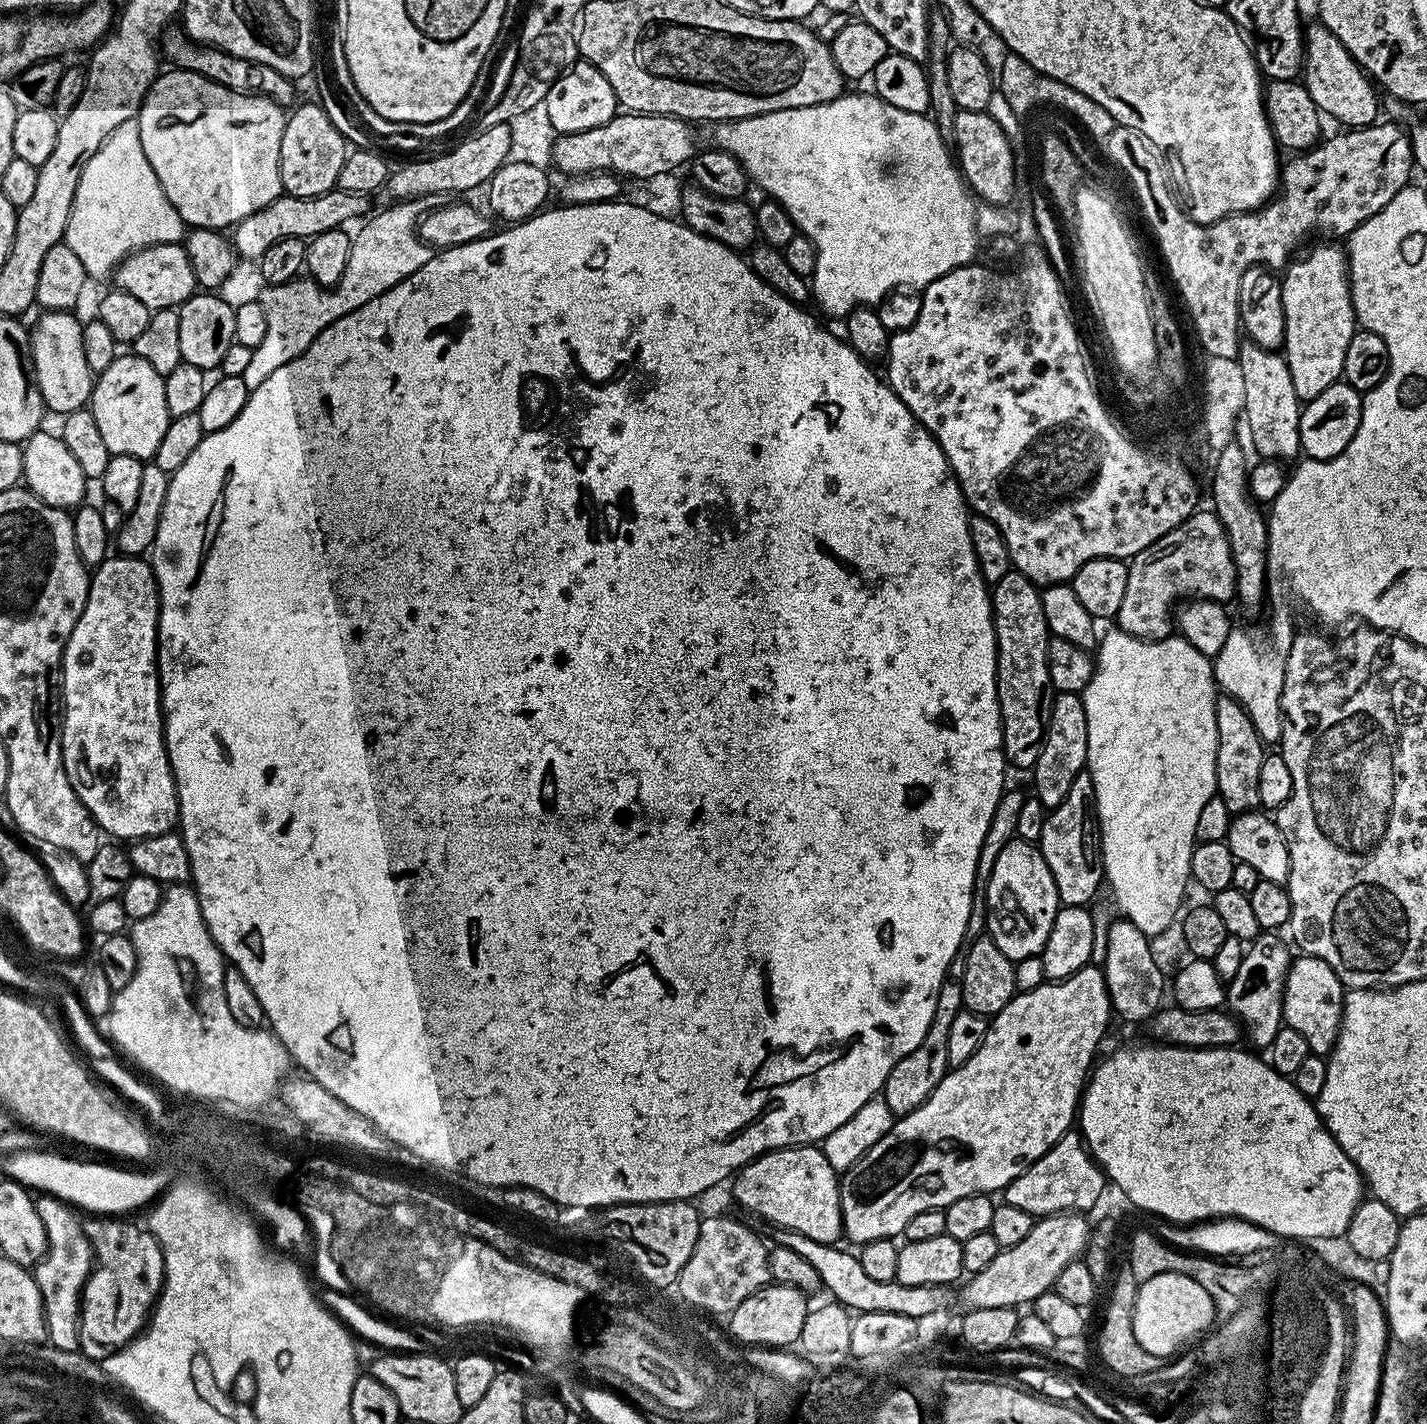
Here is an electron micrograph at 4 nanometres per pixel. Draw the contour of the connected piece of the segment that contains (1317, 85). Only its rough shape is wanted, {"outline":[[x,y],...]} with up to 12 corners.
{"outline":[[1319,22],[1304,29],[1302,83],[1345,129],[1377,123],[1367,72]]}

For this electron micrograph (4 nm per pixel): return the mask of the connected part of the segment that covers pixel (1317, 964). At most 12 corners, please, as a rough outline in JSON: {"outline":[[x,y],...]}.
{"outline":[[1297,955],[1284,1024],[1327,1057],[1346,986],[1322,958]]}

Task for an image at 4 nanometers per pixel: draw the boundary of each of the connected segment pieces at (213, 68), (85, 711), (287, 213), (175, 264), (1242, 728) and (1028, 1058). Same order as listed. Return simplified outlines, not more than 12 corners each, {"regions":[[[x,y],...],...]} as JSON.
{"regions":[[[180,26],[163,33],[177,69],[235,92],[297,103],[293,77],[211,46]],[[109,555],[64,647],[60,749],[109,837],[171,832],[151,563]],[[365,193],[281,194],[235,225],[256,262],[274,242],[307,241],[369,215]],[[157,242],[117,266],[115,287],[153,310],[198,288],[180,242]],[[1233,696],[1216,698],[1216,791],[1234,814],[1260,808],[1266,755]],[[1104,969],[1017,991],[839,1177],[843,1235],[996,1194],[1073,1127]]]}

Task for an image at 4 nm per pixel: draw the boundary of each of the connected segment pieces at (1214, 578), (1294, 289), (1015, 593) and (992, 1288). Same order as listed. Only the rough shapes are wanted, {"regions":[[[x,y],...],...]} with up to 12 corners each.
{"regions":[[[1215,511],[1193,512],[1127,561],[1115,623],[1173,635],[1179,596],[1236,596]],[[1343,247],[1282,276],[1282,355],[1302,402],[1343,377],[1358,331]],[[991,585],[1004,759],[1035,769],[1052,716],[1041,589]],[[1041,1216],[963,1281],[965,1309],[1031,1305],[1081,1259],[1090,1224]]]}

